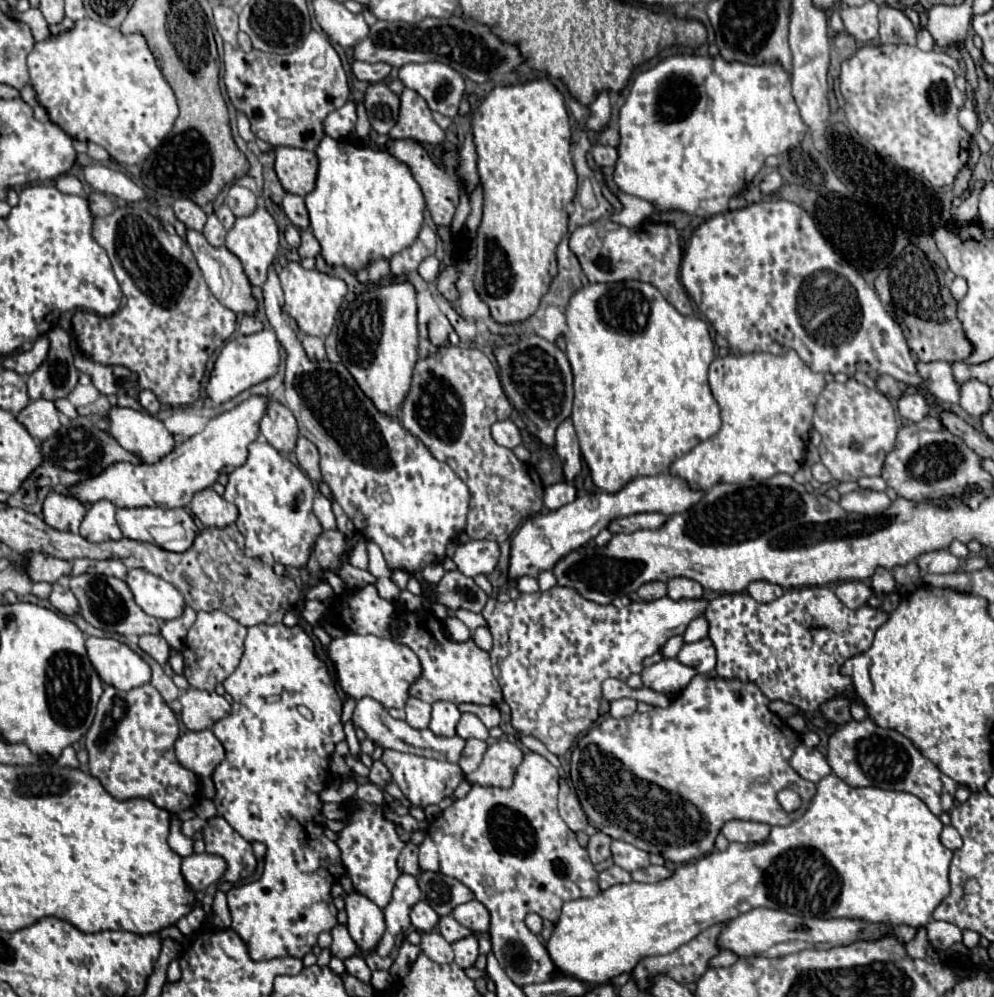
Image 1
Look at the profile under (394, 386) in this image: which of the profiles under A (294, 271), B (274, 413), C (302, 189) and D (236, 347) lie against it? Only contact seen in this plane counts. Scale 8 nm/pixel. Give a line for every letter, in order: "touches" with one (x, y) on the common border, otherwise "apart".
A: touches (338, 316)
B: apart
C: apart
D: apart

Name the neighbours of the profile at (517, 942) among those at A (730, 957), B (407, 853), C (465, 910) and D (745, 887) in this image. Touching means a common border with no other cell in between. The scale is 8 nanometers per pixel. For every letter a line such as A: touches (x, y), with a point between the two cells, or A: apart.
A: apart
B: touches (418, 859)
C: touches (485, 908)
D: touches (575, 899)

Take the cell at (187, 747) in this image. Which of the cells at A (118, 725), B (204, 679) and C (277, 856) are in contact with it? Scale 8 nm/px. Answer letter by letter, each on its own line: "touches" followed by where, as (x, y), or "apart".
A: touches (179, 761)
B: apart
C: touches (223, 748)

